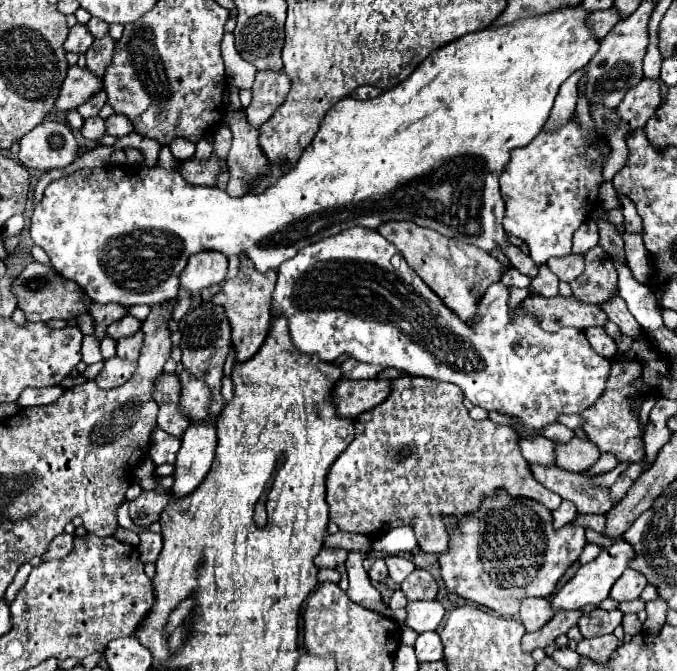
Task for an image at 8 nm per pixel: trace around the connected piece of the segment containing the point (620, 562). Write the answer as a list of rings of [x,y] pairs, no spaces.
[[[624,539],[614,541],[608,549],[602,549],[600,555],[598,555],[594,561],[590,561],[590,563],[586,563],[586,565],[582,565],[582,567],[578,569],[578,573],[574,575],[574,579],[568,581],[568,583],[550,599],[550,601],[552,601],[552,607],[554,607],[554,609],[580,609],[580,607],[584,607],[584,605],[588,605],[588,603],[598,605],[600,601],[604,601],[604,599],[608,597],[610,587],[612,587],[612,585],[616,583],[616,579],[624,573],[624,569],[628,567],[628,561],[630,561],[630,559],[634,559],[634,549],[632,549],[632,545],[626,543]]]

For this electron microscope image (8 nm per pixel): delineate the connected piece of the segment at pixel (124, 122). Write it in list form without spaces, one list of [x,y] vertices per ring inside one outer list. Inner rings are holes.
[[[110,115],[106,119],[106,133],[112,135],[112,137],[124,137],[128,133],[132,133],[134,127],[132,127],[132,121],[126,117],[126,115]]]

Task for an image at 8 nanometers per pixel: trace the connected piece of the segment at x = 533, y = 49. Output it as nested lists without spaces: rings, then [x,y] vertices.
[[[568,5],[568,7],[560,7],[556,11],[544,13],[544,15],[536,15],[536,17],[526,17],[526,19],[518,19],[514,23],[508,25],[492,25],[486,27],[482,31],[476,33],[468,33],[462,35],[460,39],[454,39],[452,43],[436,49],[432,55],[428,55],[414,71],[412,75],[402,81],[400,85],[384,91],[380,97],[376,99],[368,99],[368,101],[356,101],[352,97],[346,97],[342,101],[338,101],[322,119],[320,123],[320,131],[316,133],[316,137],[312,139],[312,143],[304,149],[302,157],[298,159],[298,163],[286,173],[282,175],[276,183],[272,183],[264,193],[258,195],[244,195],[244,197],[230,197],[226,191],[214,189],[214,187],[202,187],[202,185],[192,185],[188,181],[182,179],[180,171],[176,169],[164,169],[164,167],[132,167],[132,165],[104,165],[104,167],[96,167],[96,169],[80,169],[68,177],[62,177],[58,181],[52,181],[46,191],[42,201],[36,205],[34,215],[32,215],[32,225],[30,225],[30,235],[32,241],[42,247],[46,251],[46,255],[50,257],[52,267],[64,275],[66,279],[76,281],[86,295],[94,301],[94,303],[120,303],[126,307],[132,305],[154,305],[154,303],[162,303],[164,299],[172,299],[176,297],[178,289],[180,289],[180,271],[186,267],[186,261],[190,255],[194,255],[196,251],[204,251],[204,249],[214,249],[224,253],[226,257],[230,255],[242,255],[246,253],[252,261],[254,267],[260,273],[266,273],[268,269],[278,269],[280,263],[284,263],[286,259],[294,257],[302,247],[312,245],[320,239],[338,235],[344,229],[350,227],[370,227],[376,229],[380,227],[380,223],[386,221],[412,221],[420,227],[428,227],[434,229],[450,239],[462,241],[462,243],[470,243],[476,245],[484,251],[492,251],[492,249],[502,249],[508,257],[512,267],[516,267],[522,275],[534,279],[538,275],[538,265],[532,263],[530,255],[524,255],[516,245],[512,245],[508,241],[508,235],[502,227],[502,219],[504,219],[504,199],[500,197],[500,189],[498,189],[498,177],[504,171],[508,159],[510,159],[510,151],[514,147],[526,147],[544,127],[544,123],[548,121],[548,115],[552,111],[554,99],[558,95],[560,85],[578,69],[586,67],[590,63],[590,59],[596,55],[598,47],[600,47],[600,39],[592,33],[592,29],[588,27],[588,11],[584,11],[582,5]]]

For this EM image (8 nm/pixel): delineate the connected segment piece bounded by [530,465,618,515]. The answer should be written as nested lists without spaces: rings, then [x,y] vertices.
[[[530,465],[534,477],[550,491],[558,493],[562,499],[572,501],[578,513],[606,515],[618,501],[610,495],[610,487],[596,485],[594,475],[570,473],[560,467]]]

